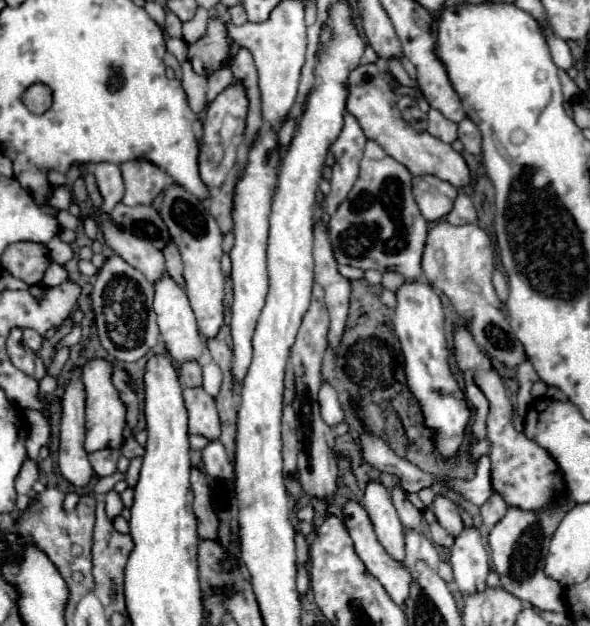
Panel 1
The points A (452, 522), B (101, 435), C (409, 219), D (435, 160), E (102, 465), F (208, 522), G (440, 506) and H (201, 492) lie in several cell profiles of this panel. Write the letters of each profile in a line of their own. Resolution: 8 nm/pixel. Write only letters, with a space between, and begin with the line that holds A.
A G
B
C
D
E
F H

